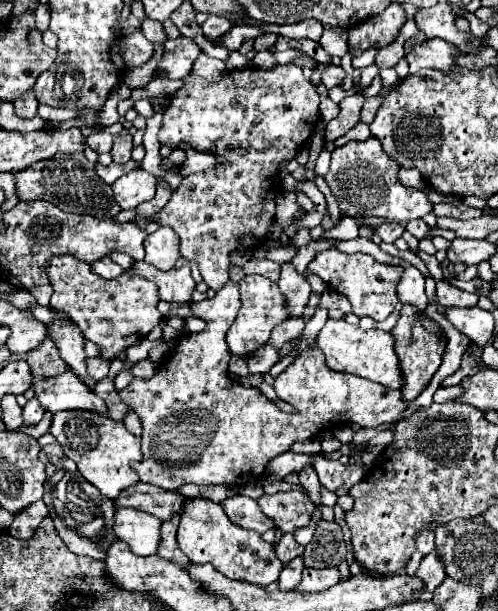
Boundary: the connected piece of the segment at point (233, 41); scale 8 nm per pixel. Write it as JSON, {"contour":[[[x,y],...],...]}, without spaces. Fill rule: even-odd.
{"contour":[[[244,24],[244,26],[234,26],[228,34],[224,34],[224,38],[220,38],[220,44],[222,44],[224,48],[228,48],[228,50],[238,50],[244,40],[256,38],[256,36],[260,36],[260,34],[264,34],[264,32],[262,32],[258,26],[248,26],[248,24]]]}

